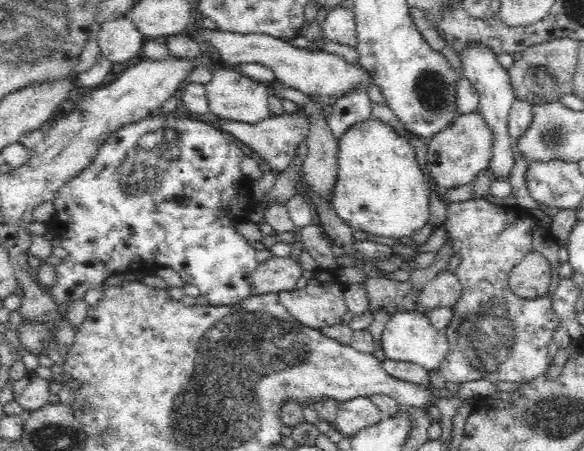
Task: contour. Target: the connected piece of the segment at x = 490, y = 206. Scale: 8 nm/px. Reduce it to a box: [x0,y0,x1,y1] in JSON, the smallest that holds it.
[439,197,562,385]

